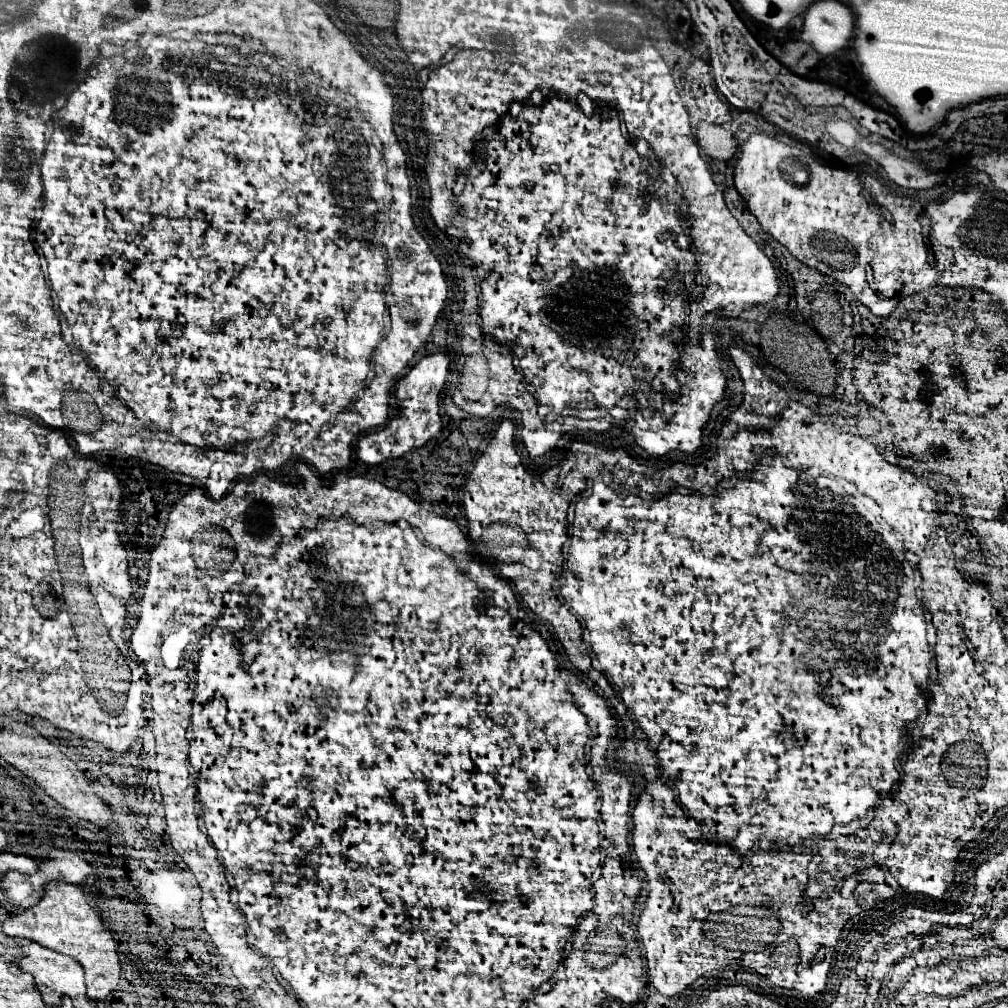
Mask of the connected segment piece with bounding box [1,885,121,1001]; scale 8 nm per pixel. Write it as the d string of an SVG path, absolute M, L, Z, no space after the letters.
M73 885L71 891L65 891L61 887L45 886L45 892L41 901L27 909L23 915L13 915L9 921L1 925L1 931L9 937L25 937L31 941L37 941L43 947L49 947L53 951L59 951L63 955L71 955L77 959L85 969L85 985L87 985L87 997L91 999L105 999L119 983L121 967L119 967L119 955L113 939L113 931L109 931L97 911L87 903L83 891Z

